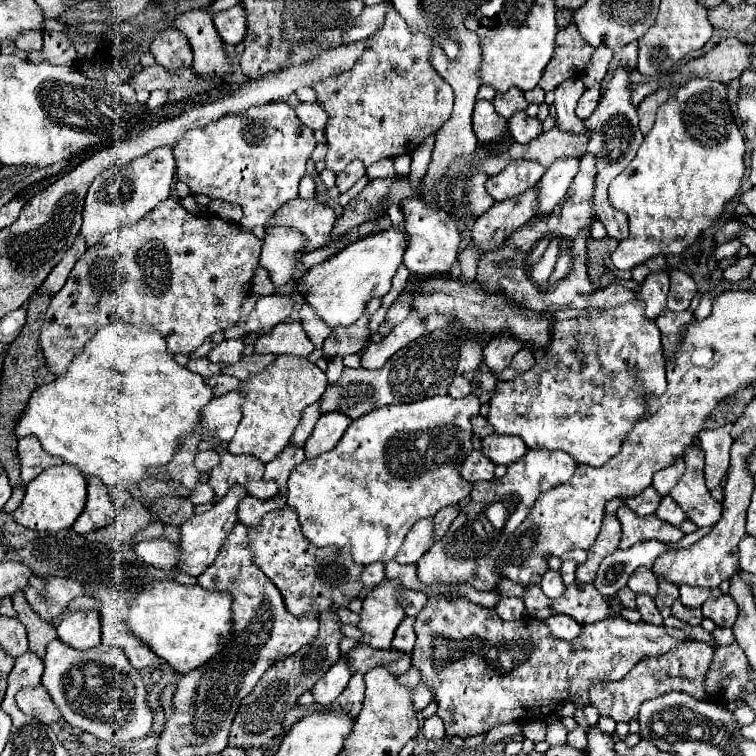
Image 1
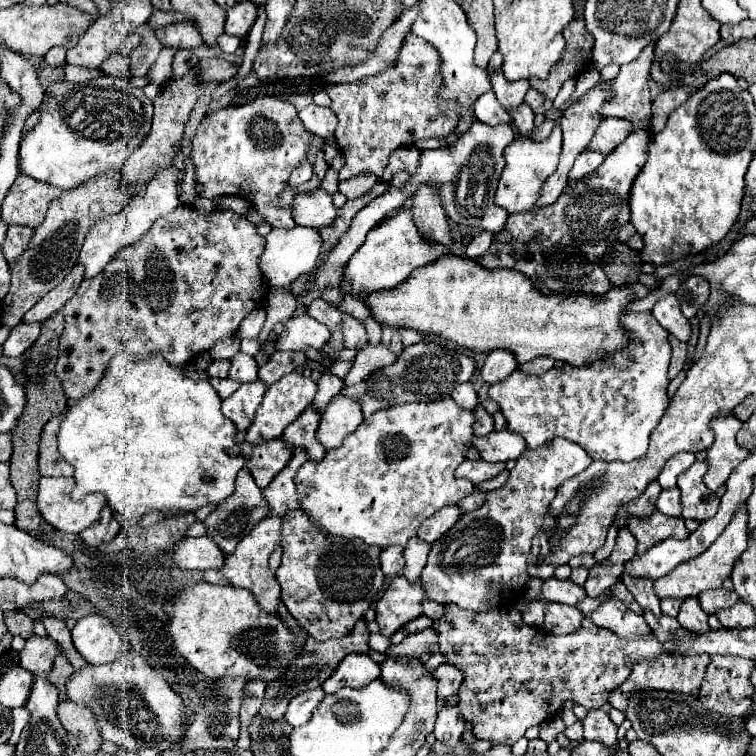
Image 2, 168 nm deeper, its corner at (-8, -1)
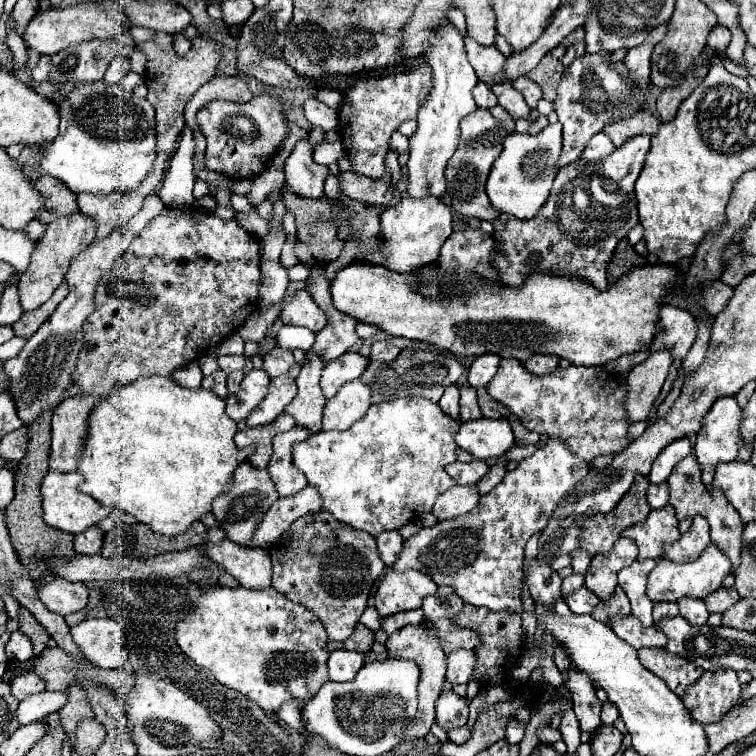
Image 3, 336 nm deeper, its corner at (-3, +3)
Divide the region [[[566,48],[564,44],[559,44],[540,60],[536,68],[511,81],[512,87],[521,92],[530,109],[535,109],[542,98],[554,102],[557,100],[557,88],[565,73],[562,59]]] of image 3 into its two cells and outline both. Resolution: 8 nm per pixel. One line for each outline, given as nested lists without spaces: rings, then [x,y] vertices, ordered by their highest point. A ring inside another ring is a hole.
[[[559,44],[552,51],[548,52],[544,59],[536,65],[528,74],[525,74],[529,80],[536,82],[542,89],[543,98],[547,101],[557,100],[557,88],[565,73],[565,68],[562,63],[566,46]]]
[[[526,75],[521,76],[521,78],[515,78],[514,81],[511,81],[511,84],[515,90],[521,92],[522,97],[524,97],[530,109],[535,109],[539,100],[543,98],[543,92],[540,86],[536,82],[529,80]]]

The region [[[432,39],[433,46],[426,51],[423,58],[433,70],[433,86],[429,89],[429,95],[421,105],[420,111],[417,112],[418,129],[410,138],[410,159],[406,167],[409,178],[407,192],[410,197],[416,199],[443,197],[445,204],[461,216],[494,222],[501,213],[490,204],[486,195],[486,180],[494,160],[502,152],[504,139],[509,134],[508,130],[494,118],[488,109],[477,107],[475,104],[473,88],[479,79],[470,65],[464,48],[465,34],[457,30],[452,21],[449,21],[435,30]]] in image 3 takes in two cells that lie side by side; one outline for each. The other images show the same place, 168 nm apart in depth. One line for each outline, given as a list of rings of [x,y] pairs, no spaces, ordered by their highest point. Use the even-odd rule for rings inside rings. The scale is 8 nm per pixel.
[[[449,21],[435,30],[432,39],[433,46],[426,51],[423,58],[433,70],[433,86],[417,112],[418,129],[410,138],[410,159],[406,167],[409,178],[407,192],[410,197],[416,199],[443,197],[446,190],[446,165],[454,155],[460,140],[459,124],[477,108],[473,88],[479,79],[464,48],[465,34]]]
[[[477,107],[469,116],[465,116],[459,128],[461,134],[458,146],[445,169],[446,190],[443,201],[453,212],[461,216],[494,222],[501,213],[490,204],[486,195],[486,180],[494,160],[502,152],[504,139],[509,134],[508,130],[494,118],[488,109],[480,107]]]

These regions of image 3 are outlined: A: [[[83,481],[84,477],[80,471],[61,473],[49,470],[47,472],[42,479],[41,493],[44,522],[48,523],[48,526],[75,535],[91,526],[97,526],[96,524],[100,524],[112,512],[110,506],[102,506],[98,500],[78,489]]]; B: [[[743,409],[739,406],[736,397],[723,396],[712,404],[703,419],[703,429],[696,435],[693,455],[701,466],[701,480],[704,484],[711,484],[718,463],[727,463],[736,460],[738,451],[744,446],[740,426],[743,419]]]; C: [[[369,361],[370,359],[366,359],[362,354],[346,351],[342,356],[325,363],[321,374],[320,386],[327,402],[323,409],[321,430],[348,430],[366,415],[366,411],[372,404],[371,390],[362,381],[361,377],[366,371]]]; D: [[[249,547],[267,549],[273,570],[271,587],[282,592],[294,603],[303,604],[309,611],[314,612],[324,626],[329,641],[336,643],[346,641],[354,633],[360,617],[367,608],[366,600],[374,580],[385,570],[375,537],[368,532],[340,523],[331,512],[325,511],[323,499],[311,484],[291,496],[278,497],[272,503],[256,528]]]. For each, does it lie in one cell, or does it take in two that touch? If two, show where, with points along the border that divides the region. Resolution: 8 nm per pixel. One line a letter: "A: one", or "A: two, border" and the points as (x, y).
A: one
B: one
C: two, border (360, 377), (357, 376), (345, 382), (327, 401)
D: two, border (322, 508), (320, 511), (299, 517), (266, 548)

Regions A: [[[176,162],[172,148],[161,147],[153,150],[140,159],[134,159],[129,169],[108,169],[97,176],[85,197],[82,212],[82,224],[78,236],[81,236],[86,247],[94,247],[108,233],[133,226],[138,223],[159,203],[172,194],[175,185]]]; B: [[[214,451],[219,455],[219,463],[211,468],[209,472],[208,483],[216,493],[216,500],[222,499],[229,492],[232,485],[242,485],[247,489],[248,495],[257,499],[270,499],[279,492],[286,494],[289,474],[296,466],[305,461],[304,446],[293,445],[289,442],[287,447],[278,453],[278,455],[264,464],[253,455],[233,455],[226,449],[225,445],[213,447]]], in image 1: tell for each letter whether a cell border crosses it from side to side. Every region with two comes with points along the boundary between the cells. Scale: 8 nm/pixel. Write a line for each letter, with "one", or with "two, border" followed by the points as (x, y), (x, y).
A: one
B: two, border (266, 464), (263, 477), (274, 481), (279, 491)

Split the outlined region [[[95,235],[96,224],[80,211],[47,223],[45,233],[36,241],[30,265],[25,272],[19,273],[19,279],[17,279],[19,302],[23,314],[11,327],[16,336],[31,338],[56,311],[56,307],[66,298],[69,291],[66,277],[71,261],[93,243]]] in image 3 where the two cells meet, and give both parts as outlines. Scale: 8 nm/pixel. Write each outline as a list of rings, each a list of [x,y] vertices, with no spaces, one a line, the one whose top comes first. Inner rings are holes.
[[[80,211],[47,223],[45,233],[36,241],[30,265],[25,272],[19,273],[17,279],[19,302],[23,311],[36,310],[50,300],[54,291],[66,280],[71,261],[93,243],[95,235],[96,224]]]
[[[65,280],[62,285],[54,291],[54,294],[48,302],[40,305],[36,310],[23,311],[18,322],[15,322],[11,327],[13,328],[14,334],[19,338],[31,338],[32,335],[37,332],[38,328],[56,311],[56,307],[66,298],[68,291],[67,281]]]

